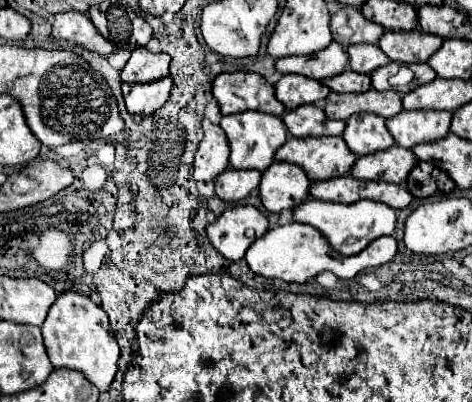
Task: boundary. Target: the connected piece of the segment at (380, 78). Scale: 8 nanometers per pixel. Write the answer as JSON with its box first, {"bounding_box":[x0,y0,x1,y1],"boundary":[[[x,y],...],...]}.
{"bounding_box":[371,63,403,91],"boundary":[[[387,63],[385,67],[375,69],[375,71],[371,73],[371,85],[373,85],[373,89],[377,89],[377,91],[387,91],[387,89],[391,87],[391,85],[389,85],[389,77],[395,75],[399,67],[403,67],[403,63]]]}

